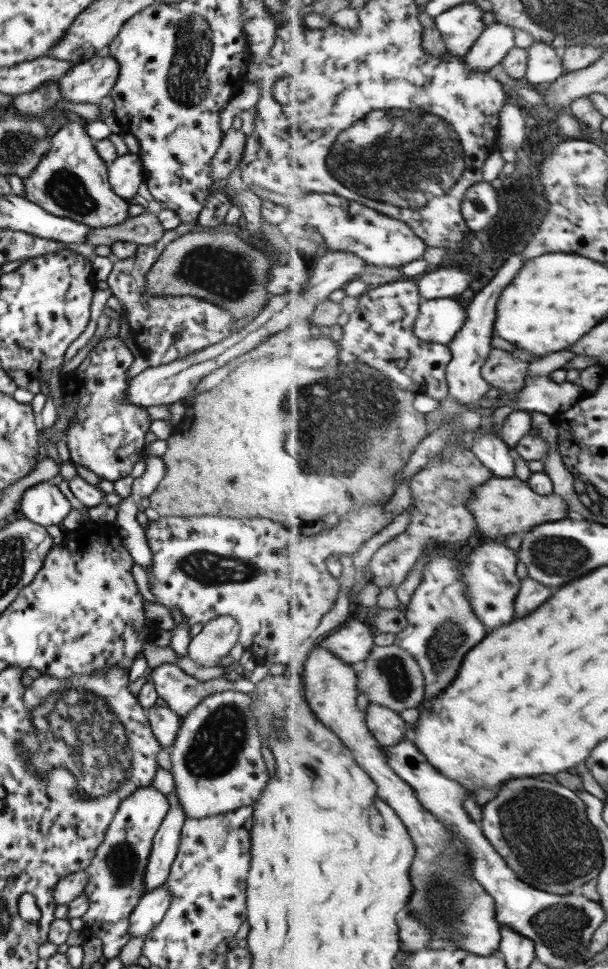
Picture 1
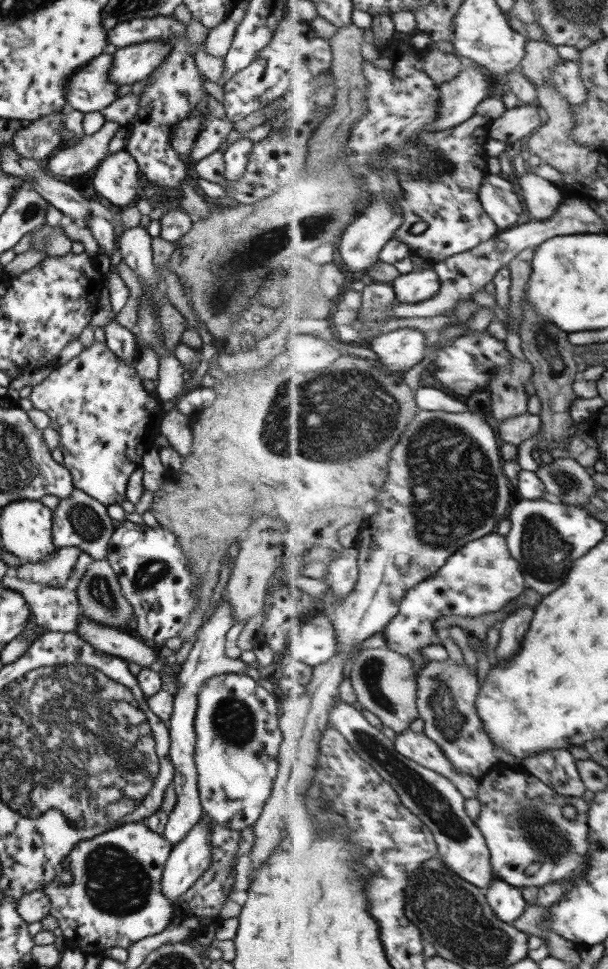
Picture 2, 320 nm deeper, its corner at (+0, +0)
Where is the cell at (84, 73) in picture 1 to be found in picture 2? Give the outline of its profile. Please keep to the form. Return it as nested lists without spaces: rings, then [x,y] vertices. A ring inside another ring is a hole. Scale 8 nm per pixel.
[[[145,41],[118,48],[113,57],[108,77],[117,86],[133,84],[147,77],[170,53],[172,46],[163,41]]]

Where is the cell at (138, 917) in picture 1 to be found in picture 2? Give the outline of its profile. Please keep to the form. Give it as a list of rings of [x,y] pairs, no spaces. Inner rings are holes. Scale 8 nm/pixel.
[[[203,814],[190,828],[187,836],[172,846],[165,859],[161,877],[161,892],[174,902],[201,876],[210,865],[210,818]]]

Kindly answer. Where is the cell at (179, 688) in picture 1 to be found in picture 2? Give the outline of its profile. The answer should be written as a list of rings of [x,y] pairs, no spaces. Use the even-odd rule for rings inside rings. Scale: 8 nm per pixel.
[[[79,615],[76,618],[76,635],[95,650],[114,657],[152,668],[157,651],[155,647],[138,638],[133,632],[108,627]]]

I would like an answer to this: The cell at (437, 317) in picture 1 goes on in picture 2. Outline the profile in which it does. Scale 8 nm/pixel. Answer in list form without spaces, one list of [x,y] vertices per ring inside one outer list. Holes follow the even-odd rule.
[[[415,328],[396,329],[373,338],[369,348],[391,374],[413,370],[427,352],[427,335]]]

